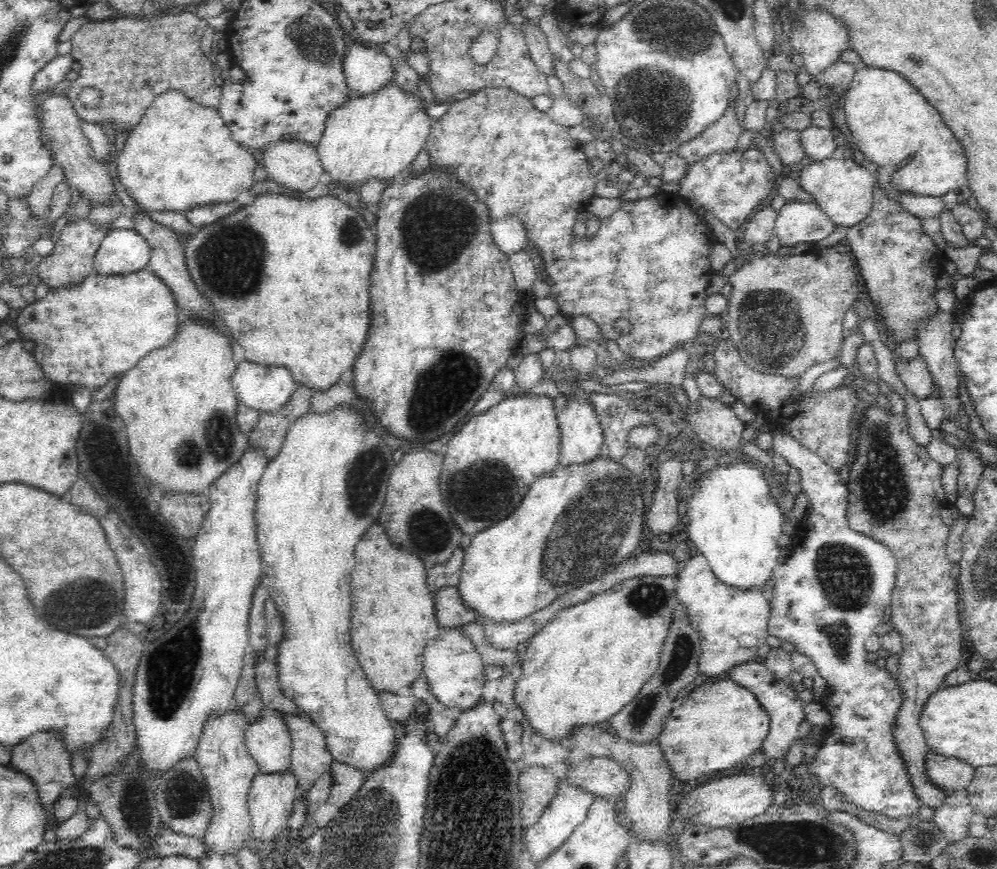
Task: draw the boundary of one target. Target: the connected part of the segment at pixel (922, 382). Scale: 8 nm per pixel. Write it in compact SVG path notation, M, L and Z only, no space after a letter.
M922 355L914 358L893 358L894 372L909 393L917 399L932 394L933 378Z

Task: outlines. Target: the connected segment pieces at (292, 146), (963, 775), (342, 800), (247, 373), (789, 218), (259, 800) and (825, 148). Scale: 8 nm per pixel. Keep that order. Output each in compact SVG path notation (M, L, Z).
M276 139L262 151L267 176L286 185L288 190L311 190L324 171L317 145L306 139Z
M929 747L924 756L925 777L938 790L966 789L974 771L966 762L935 754Z
M337 761L330 764L329 770L332 771L334 786L332 786L332 794L328 797L328 802L336 806L344 806L362 788L365 781L364 770Z
M248 359L237 364L231 376L231 383L239 402L260 412L277 411L289 401L297 385L286 366L262 365Z
M795 198L778 212L775 235L780 245L788 248L800 242L818 243L835 231L835 225L814 202Z
M291 767L278 772L258 771L251 780L251 787L247 794L249 816L251 817L250 843L257 849L260 842L271 844L273 838L286 828L291 804L295 801L297 793L297 778Z
M810 124L799 134L804 152L813 162L834 156L837 144L830 130Z

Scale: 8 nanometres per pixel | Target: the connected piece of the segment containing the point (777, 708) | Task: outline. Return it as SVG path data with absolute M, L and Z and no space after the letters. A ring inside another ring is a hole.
M759 659L736 665L731 669L729 676L733 682L746 687L749 692L752 692L770 716L770 730L761 749L762 753L766 755L766 763L761 770L770 771L772 765L779 758L785 756L790 744L797 738L799 728L805 719L804 701L799 698L788 681L776 677L772 673L772 669L766 667L764 662Z

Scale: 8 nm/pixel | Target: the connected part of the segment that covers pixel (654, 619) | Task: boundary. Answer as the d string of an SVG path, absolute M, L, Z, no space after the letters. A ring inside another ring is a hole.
M636 576L624 579L624 582L614 584L612 588L600 591L592 598L584 602L576 603L569 607L562 607L531 639L525 643L523 648L524 660L522 660L521 676L515 685L516 701L523 706L525 714L531 726L542 735L542 737L552 741L560 742L569 733L570 729L584 724L594 724L610 721L614 714L618 714L624 705L631 702L640 693L659 667L661 650L666 640L671 625L674 607L678 604L679 598L676 594L676 581L667 576Z

